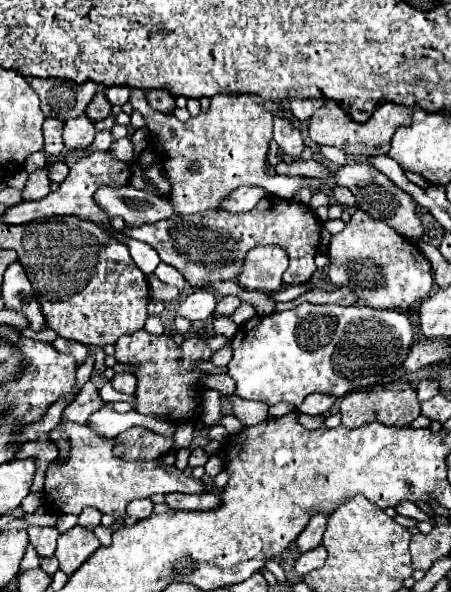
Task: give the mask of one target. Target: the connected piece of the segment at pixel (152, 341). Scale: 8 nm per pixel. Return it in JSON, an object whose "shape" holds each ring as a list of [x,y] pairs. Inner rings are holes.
{"shape":[[[144,329],[136,331],[134,335],[126,335],[126,337],[120,337],[116,341],[116,361],[120,363],[134,363],[138,365],[136,369],[136,379],[138,379],[138,389],[136,389],[136,401],[138,401],[138,409],[140,413],[144,415],[154,415],[154,417],[164,417],[168,421],[198,421],[200,415],[202,415],[202,387],[198,387],[198,377],[202,377],[204,373],[200,373],[200,369],[196,369],[192,363],[198,361],[198,359],[210,359],[212,351],[224,347],[226,343],[226,337],[224,335],[208,335],[208,337],[202,337],[202,335],[186,335],[184,337],[184,343],[182,347],[176,347],[174,339],[168,337],[168,335],[150,335],[146,333]]]}

